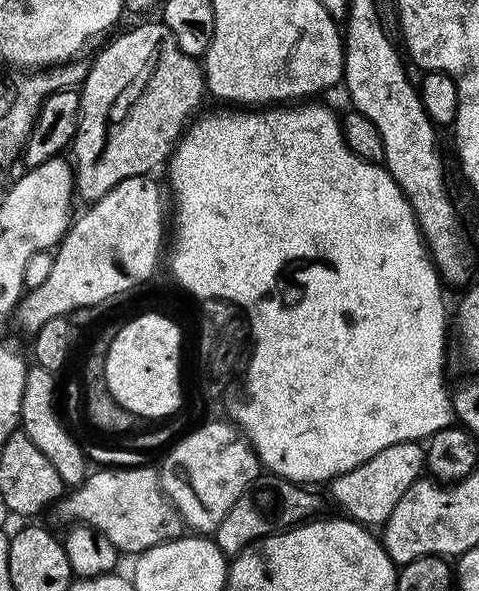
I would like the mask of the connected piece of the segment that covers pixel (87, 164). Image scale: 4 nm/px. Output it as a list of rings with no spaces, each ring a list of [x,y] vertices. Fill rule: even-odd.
[[[161,21],[142,23],[139,27],[134,27],[112,40],[97,55],[95,61],[89,64],[87,76],[80,87],[78,127],[70,146],[70,153],[75,168],[75,192],[77,198],[80,201],[81,199],[84,200],[84,203],[94,202],[102,197],[104,193],[108,193],[110,189],[118,185],[120,181],[138,175],[150,175],[153,172],[153,167],[158,167],[161,163],[163,166],[169,160],[175,143],[182,138],[183,131],[186,130],[191,120],[195,118],[196,112],[194,110],[201,105],[202,95],[204,96],[204,71],[200,66],[199,60],[195,56],[181,51],[176,45],[176,37],[172,37],[172,33],[167,29],[165,23]]]

